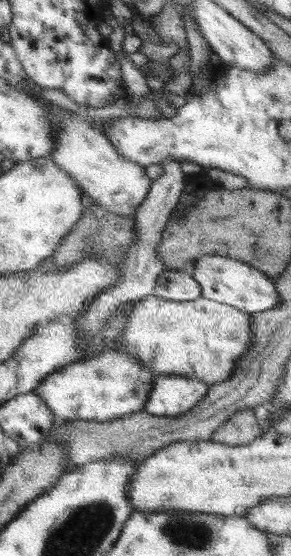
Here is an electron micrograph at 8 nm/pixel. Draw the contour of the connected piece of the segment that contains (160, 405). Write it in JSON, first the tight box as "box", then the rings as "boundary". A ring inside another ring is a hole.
{"box":[142,375,209,417],"boundary":[[[154,375],[154,386],[142,411],[176,417],[194,408],[208,394],[209,385],[182,375]]]}

